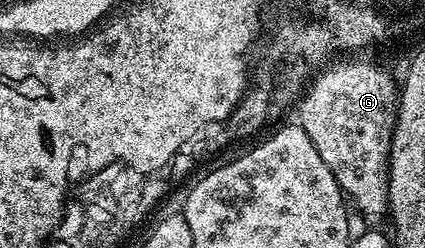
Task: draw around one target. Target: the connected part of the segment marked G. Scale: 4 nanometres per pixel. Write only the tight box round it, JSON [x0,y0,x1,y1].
[296,56,399,220]

